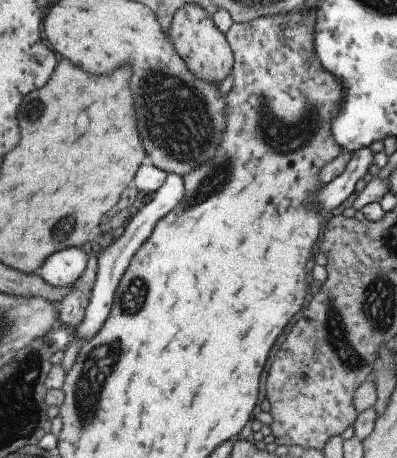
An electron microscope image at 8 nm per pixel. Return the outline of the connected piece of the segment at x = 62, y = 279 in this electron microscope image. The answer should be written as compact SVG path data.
M66 247L47 258L36 274L55 287L72 287L82 276L88 255L80 247Z

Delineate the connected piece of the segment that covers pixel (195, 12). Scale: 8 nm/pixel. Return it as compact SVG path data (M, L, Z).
M184 5L180 12L174 14L174 22L170 26L170 38L174 42L180 58L190 64L188 70L208 83L219 85L224 82L233 69L233 52L226 40L225 34L214 25L211 13L198 5Z

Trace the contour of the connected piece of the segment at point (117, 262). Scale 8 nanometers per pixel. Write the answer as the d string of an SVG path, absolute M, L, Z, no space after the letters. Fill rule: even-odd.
M168 173L164 184L152 194L150 200L139 204L130 220L127 222L124 232L114 236L112 242L102 249L98 257L98 268L96 280L89 298L89 305L81 326L76 330L74 337L91 339L103 326L112 310L112 303L116 291L124 276L128 265L137 254L140 247L150 238L156 223L170 210L173 209L184 198L183 176L176 173Z

